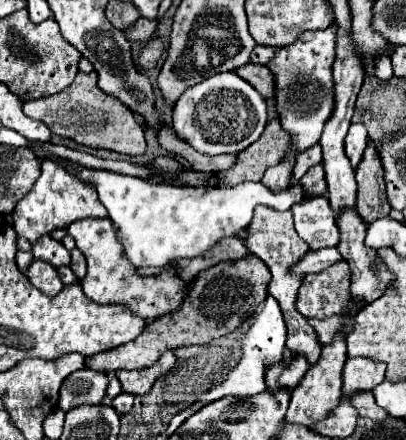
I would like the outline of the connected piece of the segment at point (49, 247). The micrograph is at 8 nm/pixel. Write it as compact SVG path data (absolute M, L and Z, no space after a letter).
M50 235L38 237L38 241L32 245L32 251L34 251L34 257L44 259L54 267L70 265L70 251L60 241L54 241Z

